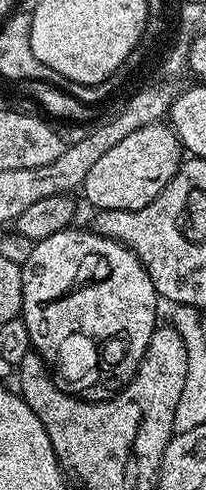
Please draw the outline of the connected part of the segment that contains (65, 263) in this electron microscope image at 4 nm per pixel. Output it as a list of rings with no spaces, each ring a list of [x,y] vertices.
[[[93,228],[74,229],[52,232],[52,236],[35,242],[32,256],[21,266],[20,318],[28,328],[31,347],[41,354],[43,362],[53,367],[65,389],[87,402],[103,402],[119,394],[134,379],[152,332],[160,322],[160,299],[142,261],[127,246],[113,242]]]

